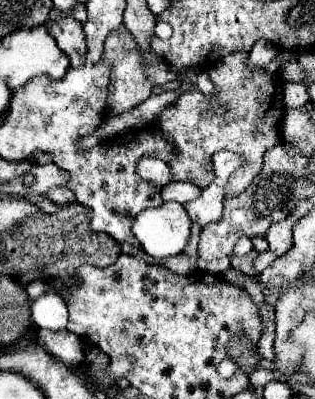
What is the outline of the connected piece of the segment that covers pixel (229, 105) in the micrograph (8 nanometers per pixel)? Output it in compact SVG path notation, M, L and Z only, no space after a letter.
M233 53L233 55L227 55L225 59L221 59L209 71L209 77L211 77L211 81L215 83L215 89L217 89L215 95L203 95L197 89L191 89L191 91L185 91L173 105L169 105L161 111L159 129L161 129L163 137L169 139L175 145L173 147L173 159L169 161L173 181L189 181L189 183L205 189L213 181L213 169L207 167L207 165L211 165L213 153L235 151L237 155L243 155L245 165L237 173L233 173L233 177L225 185L225 199L237 197L259 175L259 171L263 167L265 151L279 145L279 127L281 127L283 111L285 111L283 81L279 79L279 75L267 73L265 67L251 67L247 63L247 59L249 59L247 53Z

